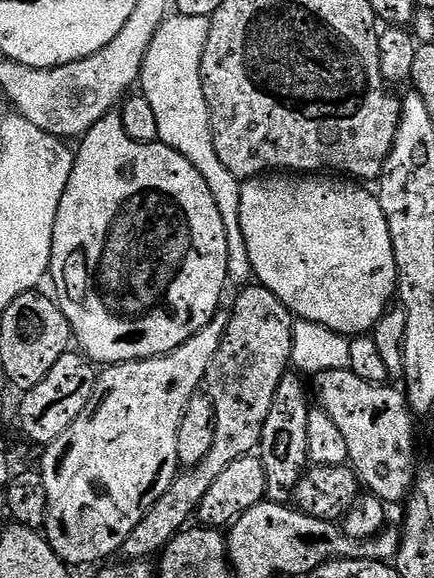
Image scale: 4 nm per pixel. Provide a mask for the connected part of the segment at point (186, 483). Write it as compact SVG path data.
M249 285L238 291L241 292L238 293L237 300L233 303L233 312L228 312L227 315L223 341L219 345L219 349L215 349L215 357L211 357L209 368L205 374L204 386L209 387L207 397L213 402L213 444L211 449L207 453L207 457L203 457L196 468L188 468L180 472L173 479L173 483L167 491L146 510L140 525L129 535L122 547L122 556L127 556L128 560L143 561L152 558L153 554L156 556L162 552L168 542L190 522L190 520L188 521L189 517L194 516L204 494L217 477L237 458L252 455L258 450L264 421L267 419L272 398L275 397L276 387L290 366L295 319L291 312L281 304L279 297L275 297L275 293L271 293L266 287Z

